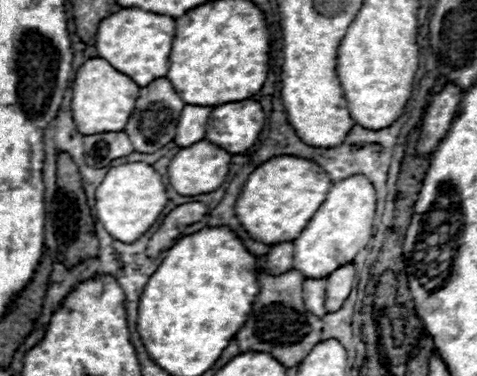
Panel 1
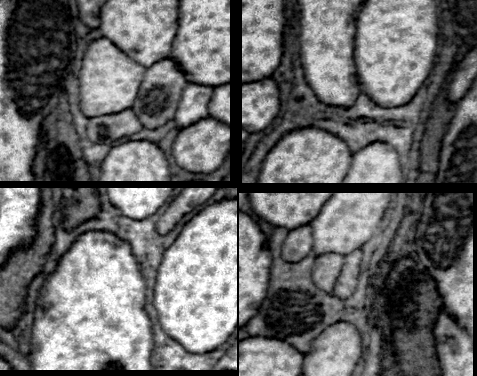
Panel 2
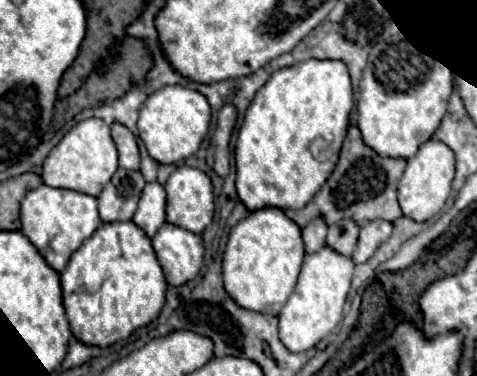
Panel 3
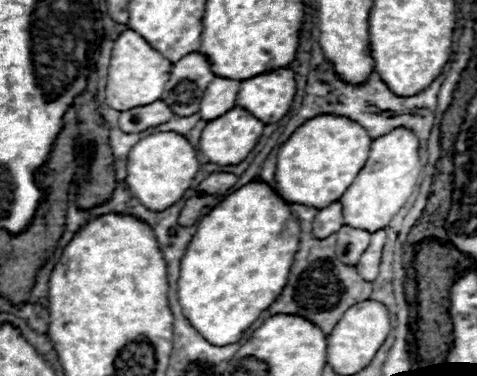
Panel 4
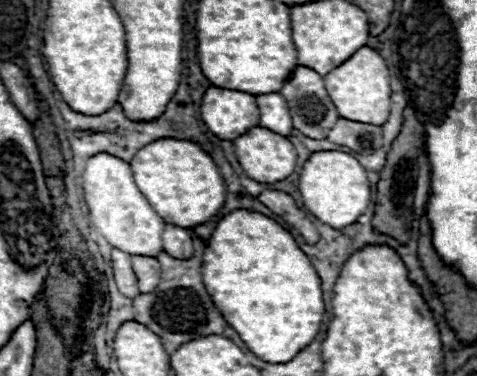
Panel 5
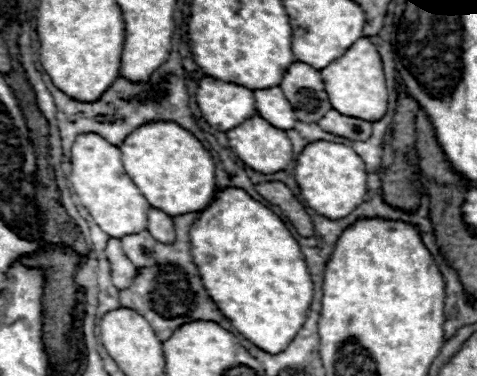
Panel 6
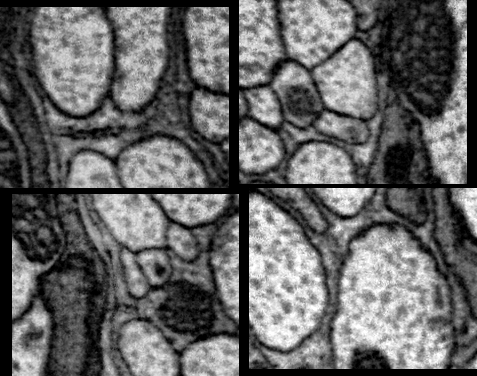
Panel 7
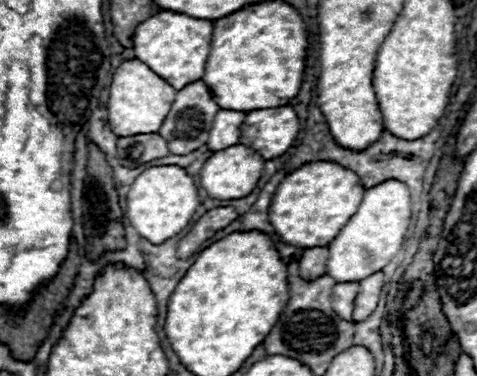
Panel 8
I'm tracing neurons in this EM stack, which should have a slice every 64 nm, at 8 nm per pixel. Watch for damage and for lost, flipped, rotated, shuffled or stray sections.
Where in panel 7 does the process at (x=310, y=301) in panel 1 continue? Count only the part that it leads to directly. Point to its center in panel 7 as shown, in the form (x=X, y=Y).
(x=156, y=264)

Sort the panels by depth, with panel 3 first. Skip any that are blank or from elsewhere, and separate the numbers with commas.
3, 6, 4, 7, 2, 5, 8, 1

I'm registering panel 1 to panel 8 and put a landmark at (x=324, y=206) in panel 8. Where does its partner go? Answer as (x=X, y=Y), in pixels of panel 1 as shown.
(x=294, y=197)

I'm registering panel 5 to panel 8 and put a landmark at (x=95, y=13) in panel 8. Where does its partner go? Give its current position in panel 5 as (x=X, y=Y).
(x=409, y=3)

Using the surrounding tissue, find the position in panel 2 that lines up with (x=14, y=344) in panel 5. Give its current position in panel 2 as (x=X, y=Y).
(x=457, y=348)

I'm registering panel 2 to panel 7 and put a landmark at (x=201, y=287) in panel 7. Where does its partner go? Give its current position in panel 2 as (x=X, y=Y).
(x=282, y=286)

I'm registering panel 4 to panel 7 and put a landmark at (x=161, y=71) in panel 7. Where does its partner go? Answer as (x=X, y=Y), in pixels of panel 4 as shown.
(x=322, y=54)

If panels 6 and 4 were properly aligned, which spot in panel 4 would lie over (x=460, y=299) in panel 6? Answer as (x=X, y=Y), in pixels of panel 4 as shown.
(x=32, y=287)

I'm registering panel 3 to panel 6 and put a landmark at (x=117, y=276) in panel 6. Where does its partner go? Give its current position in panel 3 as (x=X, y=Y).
(x=382, y=231)

